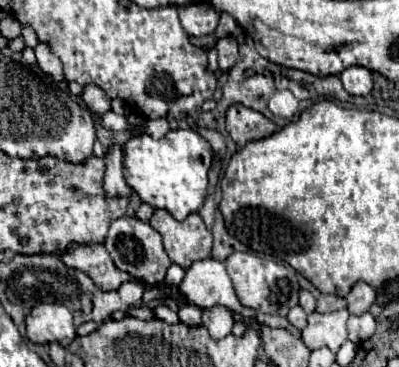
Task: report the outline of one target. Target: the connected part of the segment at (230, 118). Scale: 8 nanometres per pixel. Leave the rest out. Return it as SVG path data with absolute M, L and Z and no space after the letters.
M233 105L227 111L227 133L229 137L239 145L247 145L249 141L257 141L257 139L265 139L271 133L275 133L277 125L273 121L269 121L267 117L263 117L261 113L247 109L243 105Z

